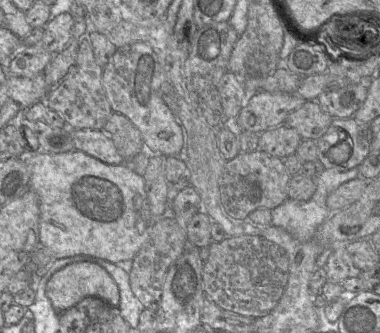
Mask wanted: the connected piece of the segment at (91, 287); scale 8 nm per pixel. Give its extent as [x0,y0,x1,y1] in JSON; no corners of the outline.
[46,262,120,313]

